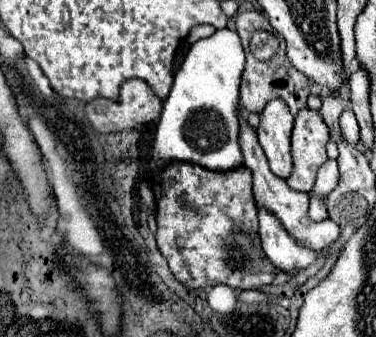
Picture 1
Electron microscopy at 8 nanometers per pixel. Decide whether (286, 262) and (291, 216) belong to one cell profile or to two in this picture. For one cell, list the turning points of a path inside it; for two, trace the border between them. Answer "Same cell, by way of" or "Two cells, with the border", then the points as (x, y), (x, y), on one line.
Two cells, with the border (265, 208), (274, 213), (275, 217), (279, 218), (287, 233), (290, 233), (296, 242), (299, 242), (303, 247), (311, 248), (315, 253)

